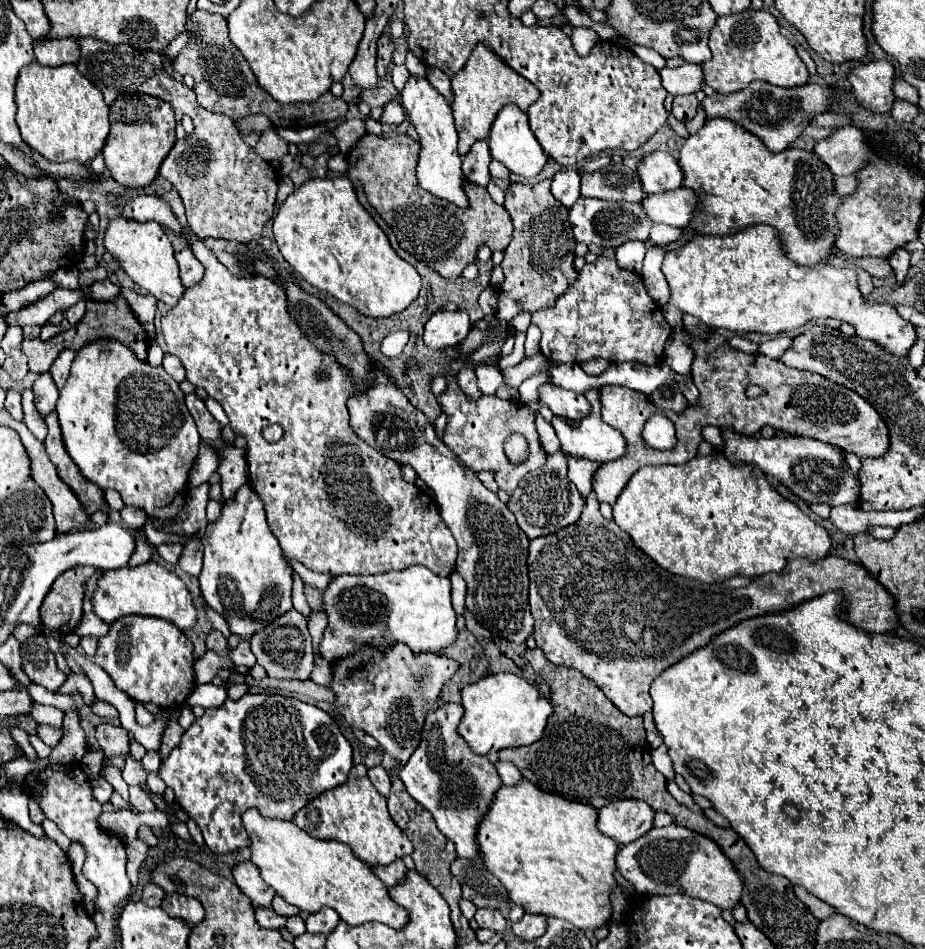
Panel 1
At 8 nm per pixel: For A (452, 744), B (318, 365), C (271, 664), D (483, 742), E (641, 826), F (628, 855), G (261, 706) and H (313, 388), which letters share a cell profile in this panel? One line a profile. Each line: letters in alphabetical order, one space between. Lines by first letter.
A
B H
C
D
E
F
G

